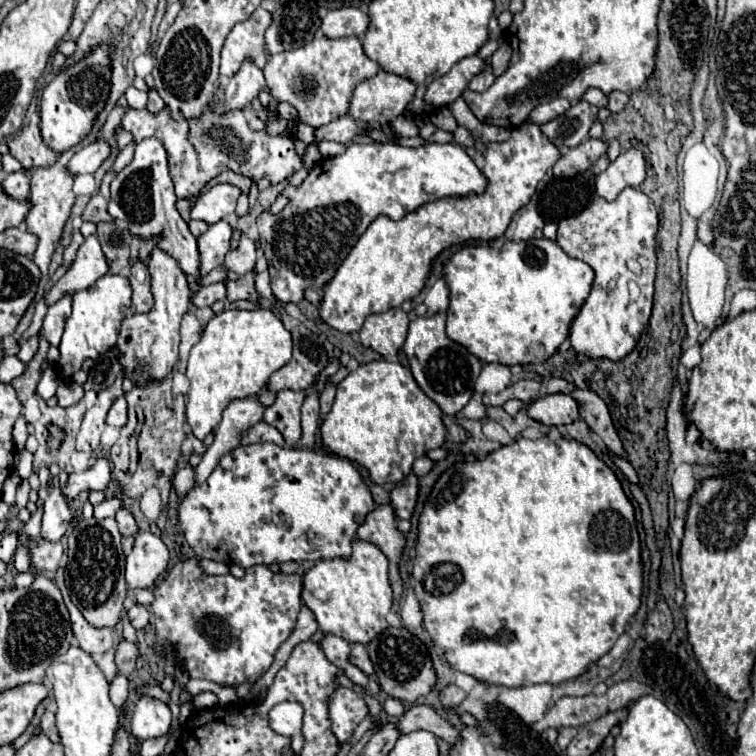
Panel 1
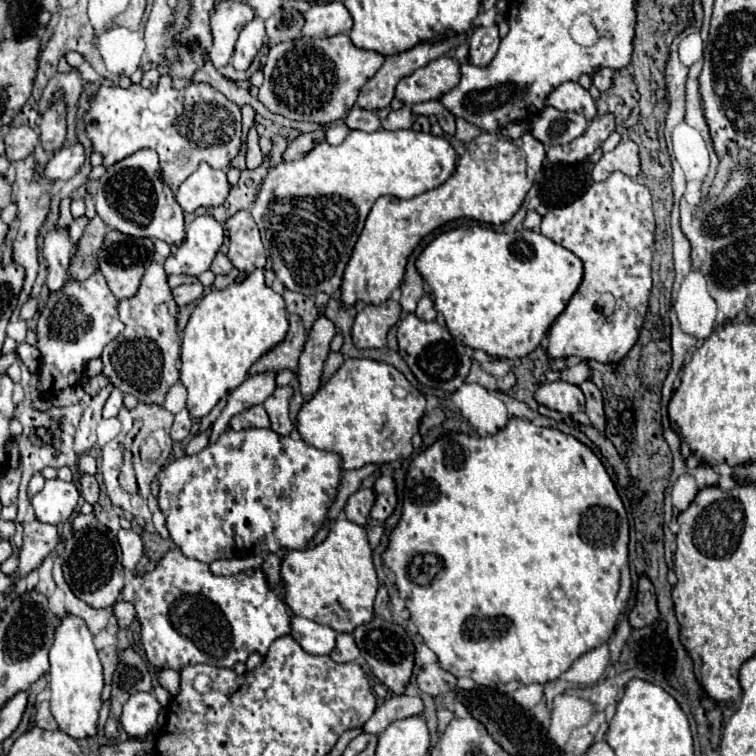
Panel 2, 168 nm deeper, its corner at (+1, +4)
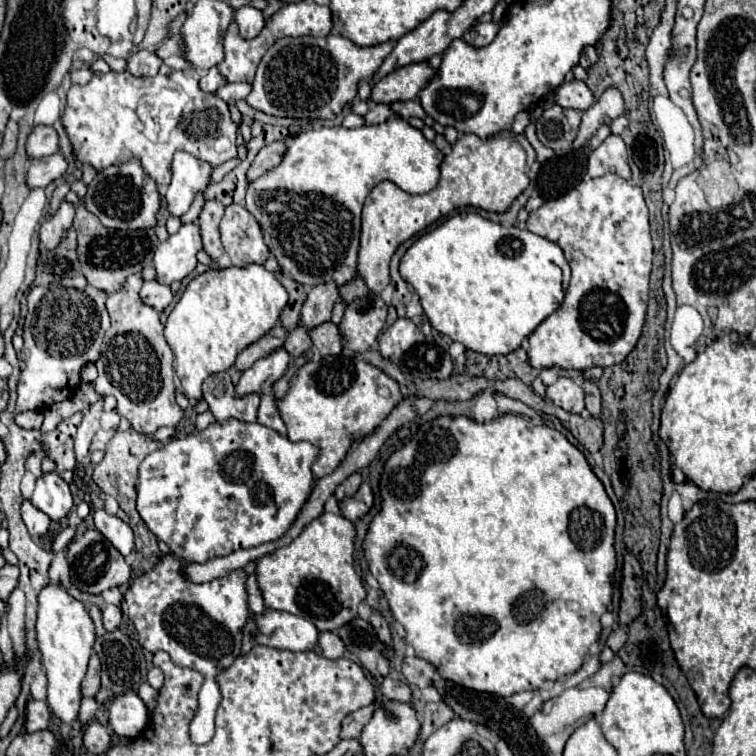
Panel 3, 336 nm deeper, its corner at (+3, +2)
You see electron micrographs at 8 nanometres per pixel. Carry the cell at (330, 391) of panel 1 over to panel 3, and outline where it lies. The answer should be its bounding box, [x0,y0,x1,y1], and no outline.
[308,322,342,356]

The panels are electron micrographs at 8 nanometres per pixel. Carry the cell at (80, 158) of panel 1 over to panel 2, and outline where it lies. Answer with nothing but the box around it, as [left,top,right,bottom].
[42,144,86,180]

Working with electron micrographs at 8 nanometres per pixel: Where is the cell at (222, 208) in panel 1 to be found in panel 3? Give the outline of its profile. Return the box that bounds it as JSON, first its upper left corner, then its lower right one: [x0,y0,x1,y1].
[166,152,212,216]

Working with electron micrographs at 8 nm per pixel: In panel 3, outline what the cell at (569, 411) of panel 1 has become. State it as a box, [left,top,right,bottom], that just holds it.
[546,378,584,414]

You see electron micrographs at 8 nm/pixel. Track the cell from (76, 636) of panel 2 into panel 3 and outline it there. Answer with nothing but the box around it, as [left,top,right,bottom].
[38,584,94,722]

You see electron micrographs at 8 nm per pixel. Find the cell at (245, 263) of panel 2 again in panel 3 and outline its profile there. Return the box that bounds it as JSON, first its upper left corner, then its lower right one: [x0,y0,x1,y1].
[220,204,270,268]

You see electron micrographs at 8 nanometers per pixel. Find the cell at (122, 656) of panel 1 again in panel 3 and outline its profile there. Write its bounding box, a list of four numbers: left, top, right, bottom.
[82,654,102,696]

